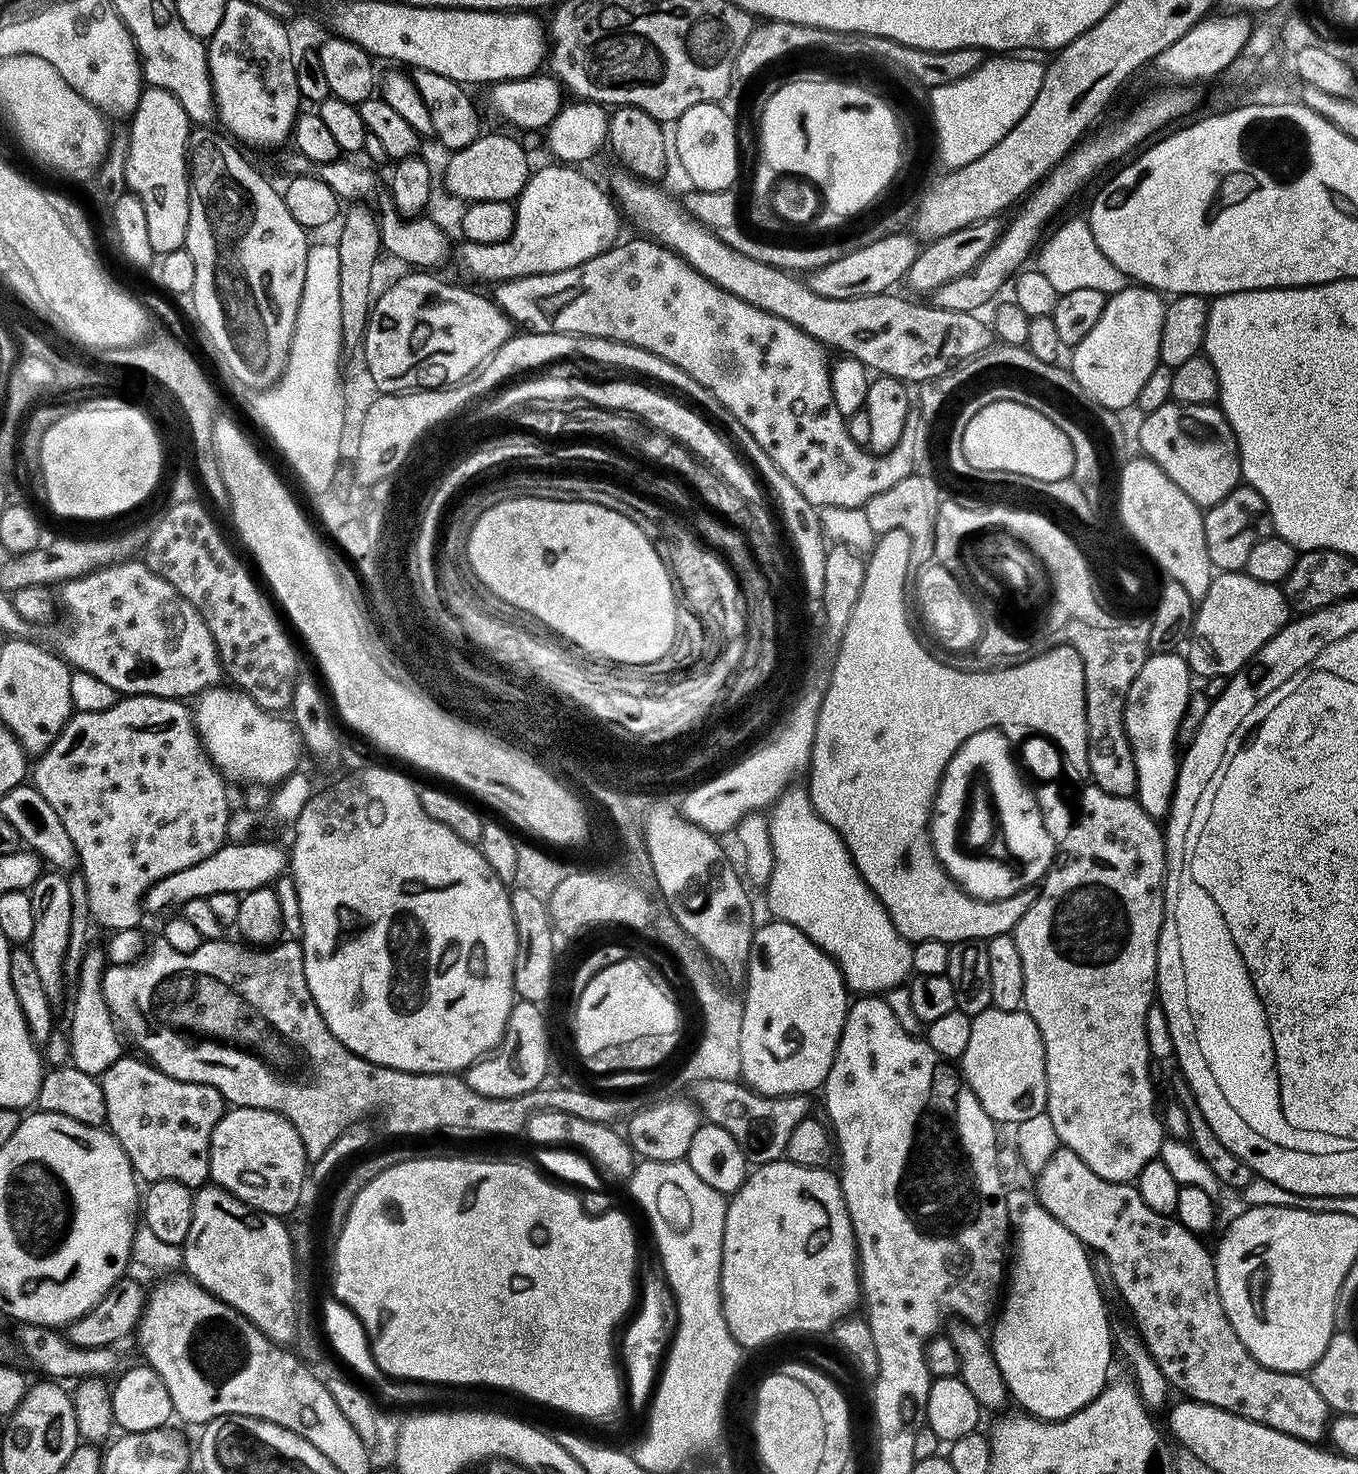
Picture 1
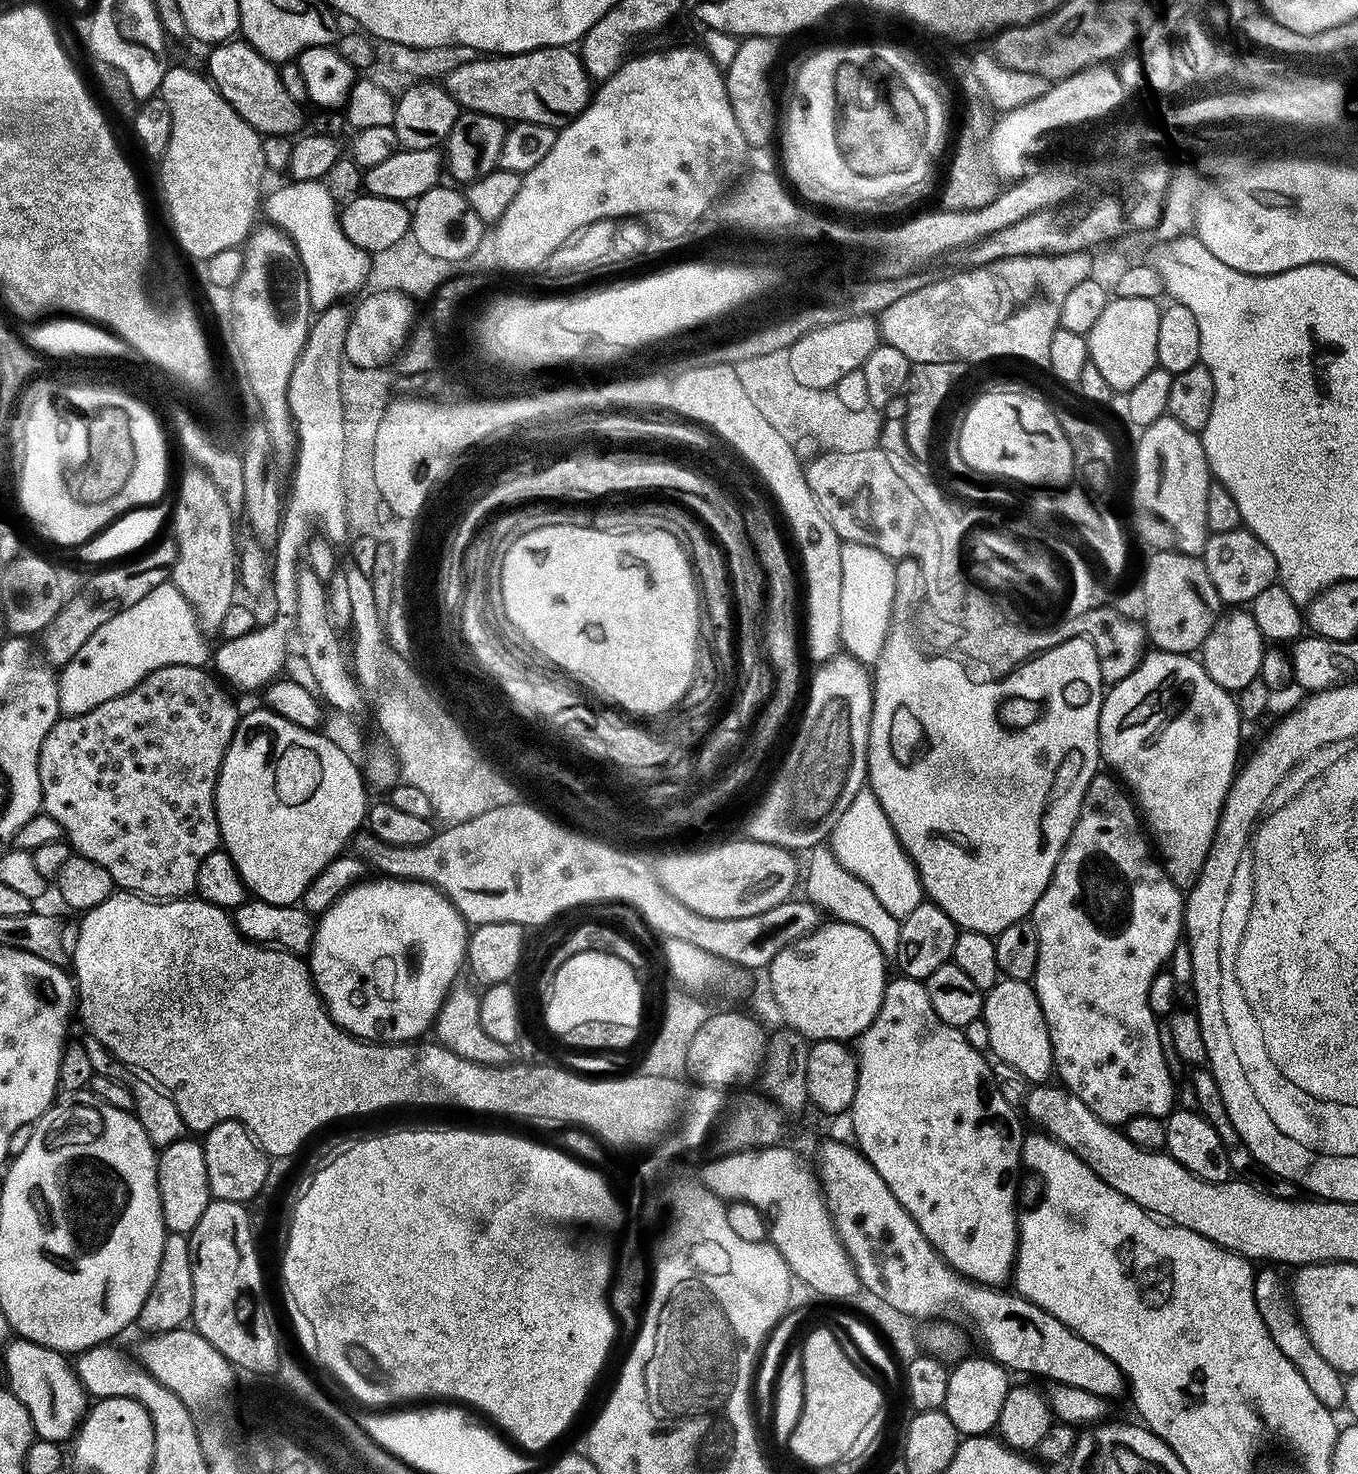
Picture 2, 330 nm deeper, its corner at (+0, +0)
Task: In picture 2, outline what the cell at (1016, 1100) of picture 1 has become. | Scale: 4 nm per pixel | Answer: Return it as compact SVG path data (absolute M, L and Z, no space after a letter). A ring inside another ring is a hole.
M1007 978L997 980L995 986L987 989L982 1019L989 1030L988 1048L1006 1067L1032 1080L1028 1082L1044 1082L1048 1075L1053 1075L1052 1048L1046 1018L1043 1017L1039 998L1029 981Z

